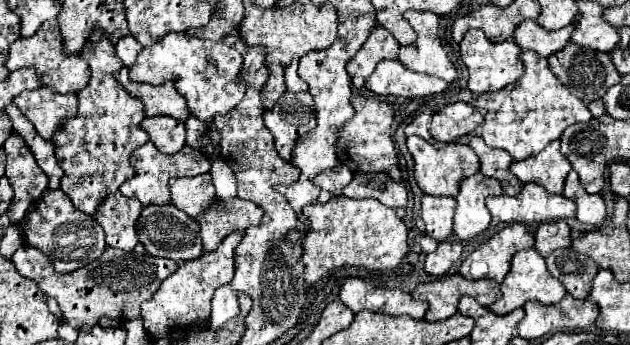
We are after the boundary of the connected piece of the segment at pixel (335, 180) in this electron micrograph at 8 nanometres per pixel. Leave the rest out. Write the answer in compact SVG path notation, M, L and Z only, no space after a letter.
M338 164L338 168L332 168L332 170L324 170L312 178L312 182L318 188L332 192L334 196L340 196L344 186L350 184L350 180L352 180L352 172L350 168L344 168L344 164Z

